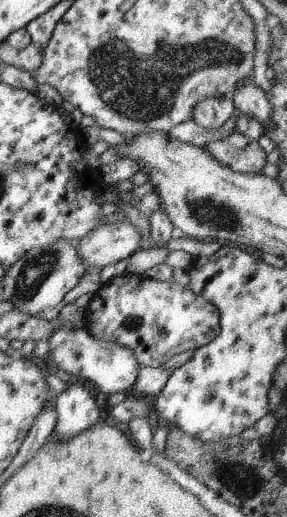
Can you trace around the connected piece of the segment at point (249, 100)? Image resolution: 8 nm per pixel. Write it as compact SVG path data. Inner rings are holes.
M246 78L242 84L236 86L231 101L236 112L254 118L263 127L270 126L270 103L266 99L266 94L252 83L251 78Z

